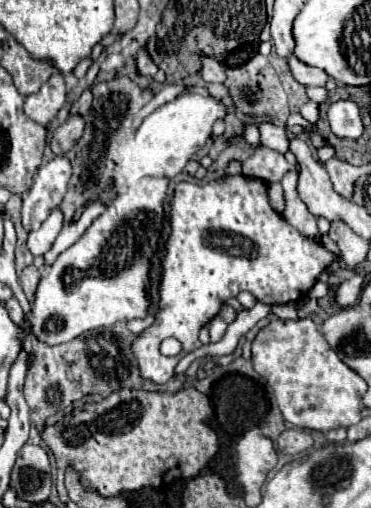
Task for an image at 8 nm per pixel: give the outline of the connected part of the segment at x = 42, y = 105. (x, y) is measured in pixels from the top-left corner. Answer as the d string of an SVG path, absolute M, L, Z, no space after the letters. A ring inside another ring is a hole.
M54 73L42 87L38 93L28 95L24 101L24 113L40 123L40 125L48 125L56 113L60 111L60 107L66 103L66 87L64 87L64 77L60 73Z

